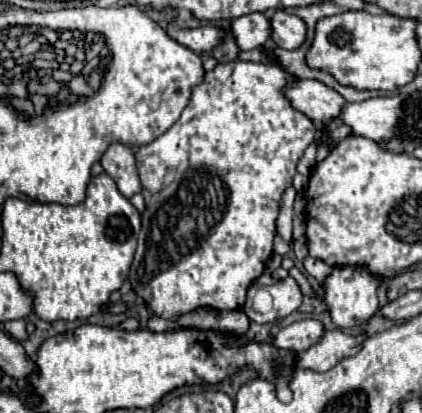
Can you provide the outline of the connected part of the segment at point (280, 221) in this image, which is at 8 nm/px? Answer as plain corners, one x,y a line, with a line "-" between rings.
294,187
286,189
284,195
282,195
282,201
280,201
280,215
276,219
276,232
285,241
292,241
292,231
293,231
293,219
294,219
294,200
296,197
296,191

